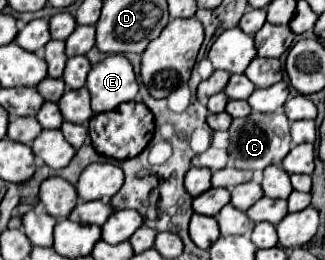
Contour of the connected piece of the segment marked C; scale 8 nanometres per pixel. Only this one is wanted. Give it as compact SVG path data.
M253 111L245 119L233 119L231 123L231 145L229 155L237 169L265 169L269 165L281 165L285 155L291 149L291 135L289 135L289 119L285 113L257 113Z

